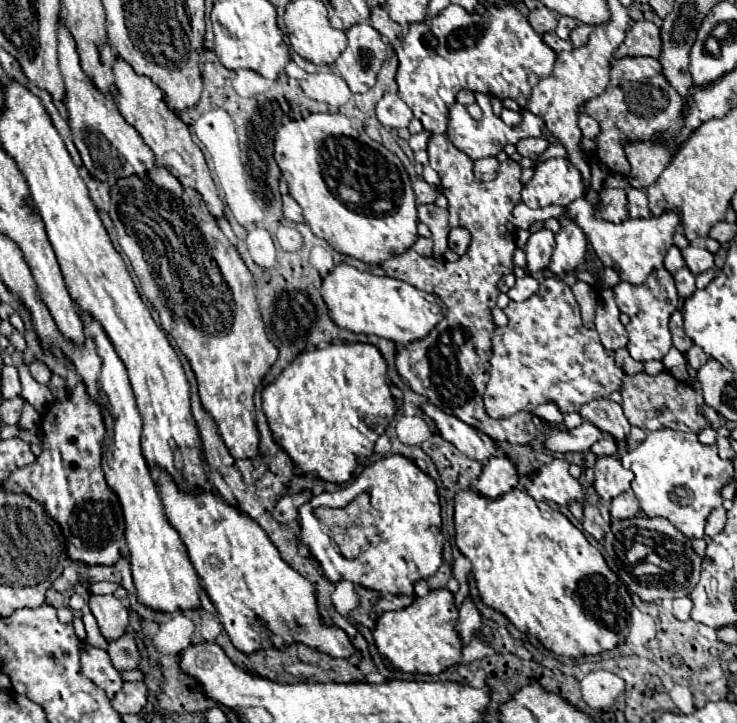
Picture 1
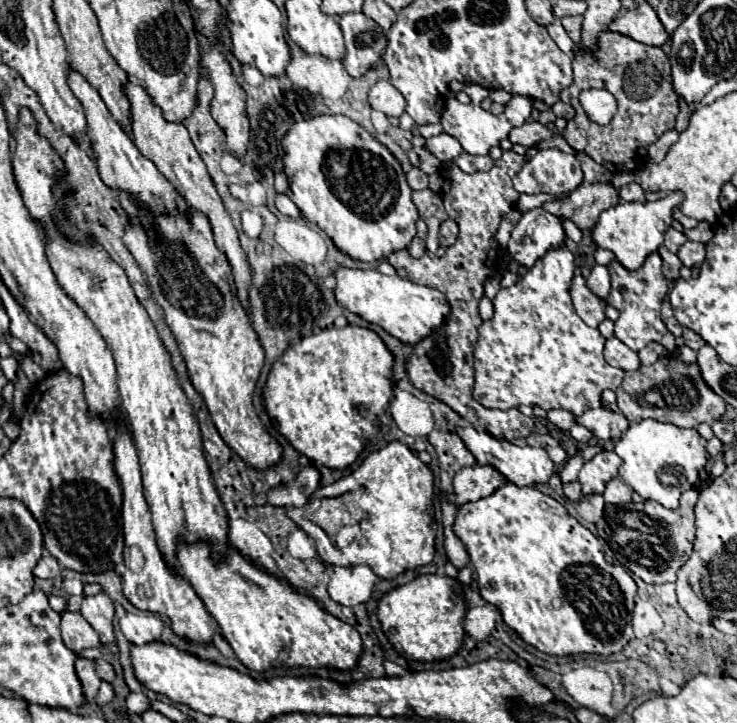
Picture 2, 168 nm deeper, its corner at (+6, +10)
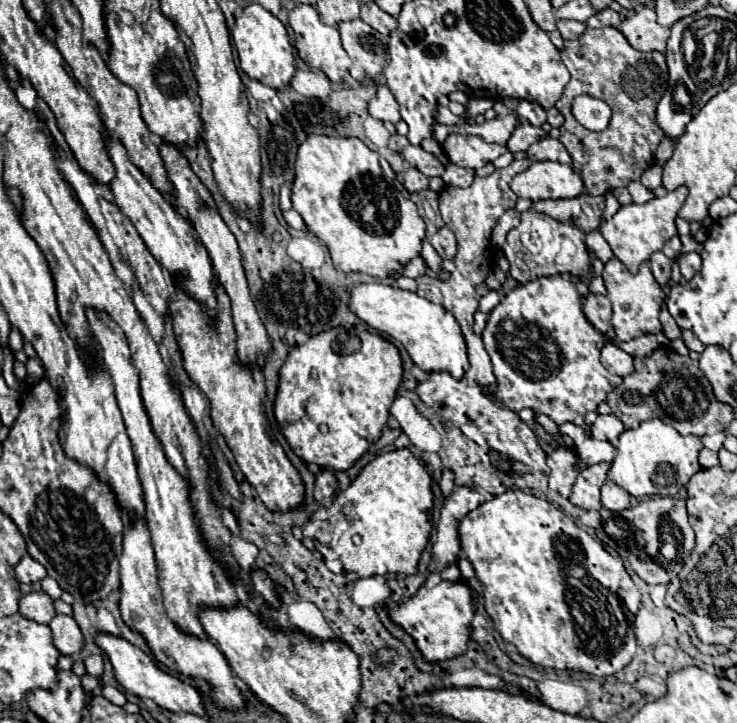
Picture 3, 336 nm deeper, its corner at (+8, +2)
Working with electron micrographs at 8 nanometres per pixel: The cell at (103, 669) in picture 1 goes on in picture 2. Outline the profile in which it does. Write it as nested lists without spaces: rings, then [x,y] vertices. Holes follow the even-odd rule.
[[[78,658],[76,660],[76,674],[84,686],[84,696],[86,700],[94,700],[96,694],[98,694],[98,688],[102,684],[100,676],[96,674],[96,668],[94,668],[94,660],[88,660],[88,658]]]

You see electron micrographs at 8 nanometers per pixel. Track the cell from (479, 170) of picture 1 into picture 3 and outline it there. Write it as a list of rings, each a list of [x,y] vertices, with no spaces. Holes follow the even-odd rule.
[[[448,164],[446,172],[442,174],[442,180],[448,186],[458,186],[458,188],[468,188],[474,180],[474,170],[472,168],[460,168],[456,164]]]

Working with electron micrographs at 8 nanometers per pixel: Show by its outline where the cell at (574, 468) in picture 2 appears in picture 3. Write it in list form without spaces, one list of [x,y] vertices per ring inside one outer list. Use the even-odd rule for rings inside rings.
[[[562,276],[538,278],[526,286],[522,284],[510,290],[488,314],[482,340],[498,380],[498,398],[514,412],[520,412],[522,408],[534,408],[536,412],[550,416],[556,424],[572,422],[584,426],[586,412],[596,410],[596,406],[606,400],[608,392],[622,384],[620,376],[610,374],[600,364],[600,350],[606,342],[604,334],[596,332],[596,328],[588,324],[582,312],[582,296],[578,294],[576,286]]]

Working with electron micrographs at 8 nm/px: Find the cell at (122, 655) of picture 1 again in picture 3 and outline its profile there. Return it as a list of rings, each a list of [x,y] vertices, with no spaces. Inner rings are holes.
[[[54,616],[48,622],[48,626],[52,630],[54,646],[58,648],[60,654],[74,656],[74,654],[80,652],[80,648],[82,648],[82,634],[80,634],[80,628],[74,622],[74,618],[70,618],[70,616]]]

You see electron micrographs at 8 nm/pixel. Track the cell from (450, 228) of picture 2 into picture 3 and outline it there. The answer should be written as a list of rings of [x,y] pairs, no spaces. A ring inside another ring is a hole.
[[[446,226],[440,228],[436,234],[428,236],[428,240],[442,258],[454,258],[456,256],[456,238]]]

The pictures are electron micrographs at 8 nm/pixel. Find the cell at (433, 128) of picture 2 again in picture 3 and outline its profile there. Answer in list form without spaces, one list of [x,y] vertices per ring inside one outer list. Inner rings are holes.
[[[496,102],[494,106],[496,112],[502,112],[500,118],[494,120],[486,120],[484,124],[476,124],[476,122],[466,122],[466,124],[452,124],[452,126],[444,126],[444,124],[436,124],[432,136],[442,144],[446,140],[448,134],[474,134],[484,138],[486,142],[494,142],[494,144],[506,144],[510,134],[516,128],[516,112],[508,110],[504,104]]]

